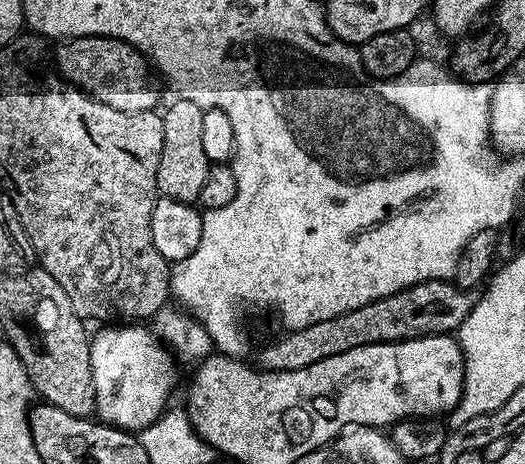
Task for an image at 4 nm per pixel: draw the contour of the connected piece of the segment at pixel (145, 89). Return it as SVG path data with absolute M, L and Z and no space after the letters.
M73 36L61 44L64 45L56 52L55 67L63 79L81 88L87 96L126 114L151 112L157 107L160 92L152 85L149 61L132 44L113 36Z

